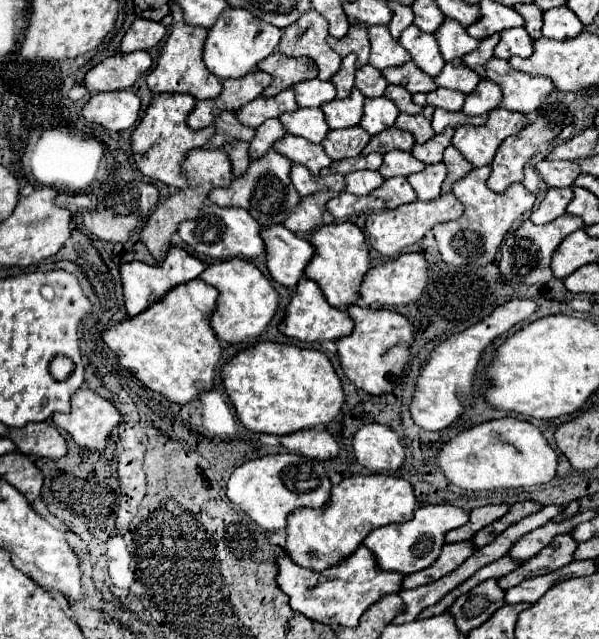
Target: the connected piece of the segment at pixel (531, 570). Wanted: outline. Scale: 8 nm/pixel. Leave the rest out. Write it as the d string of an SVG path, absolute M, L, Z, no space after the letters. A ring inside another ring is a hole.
M571 533L559 535L559 537L553 539L551 545L547 545L543 551L539 551L539 555L527 559L519 569L501 577L499 587L511 589L525 579L531 579L531 577L537 577L537 575L543 575L543 573L551 573L551 571L571 563L575 549L577 549L577 541L573 539Z

